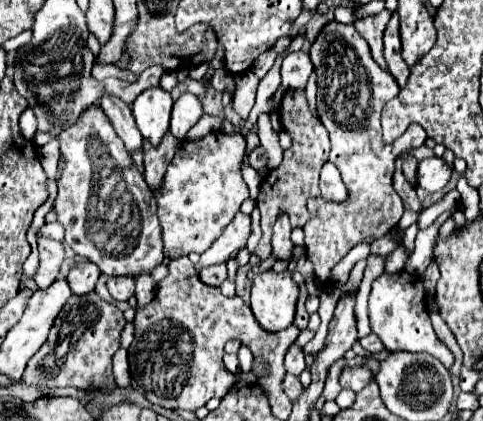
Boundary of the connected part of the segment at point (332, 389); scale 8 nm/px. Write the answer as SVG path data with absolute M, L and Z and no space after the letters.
M355 357L355 359L339 359L339 361L335 361L335 363L331 365L331 369L329 369L329 373L327 373L325 389L323 389L323 397L325 397L327 401L333 401L342 391L339 382L341 371L343 371L345 367L355 367L355 365L359 365L359 363L365 363L365 361L363 361L361 357Z

